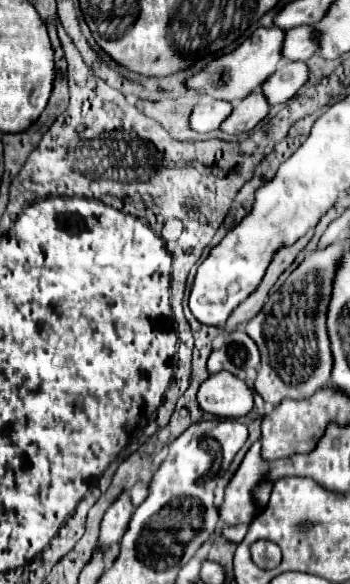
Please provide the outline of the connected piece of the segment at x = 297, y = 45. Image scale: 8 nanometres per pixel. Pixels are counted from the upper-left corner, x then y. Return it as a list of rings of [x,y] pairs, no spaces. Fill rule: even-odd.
[[[297,26],[287,30],[285,56],[289,60],[309,60],[319,52],[319,32],[315,26]]]

